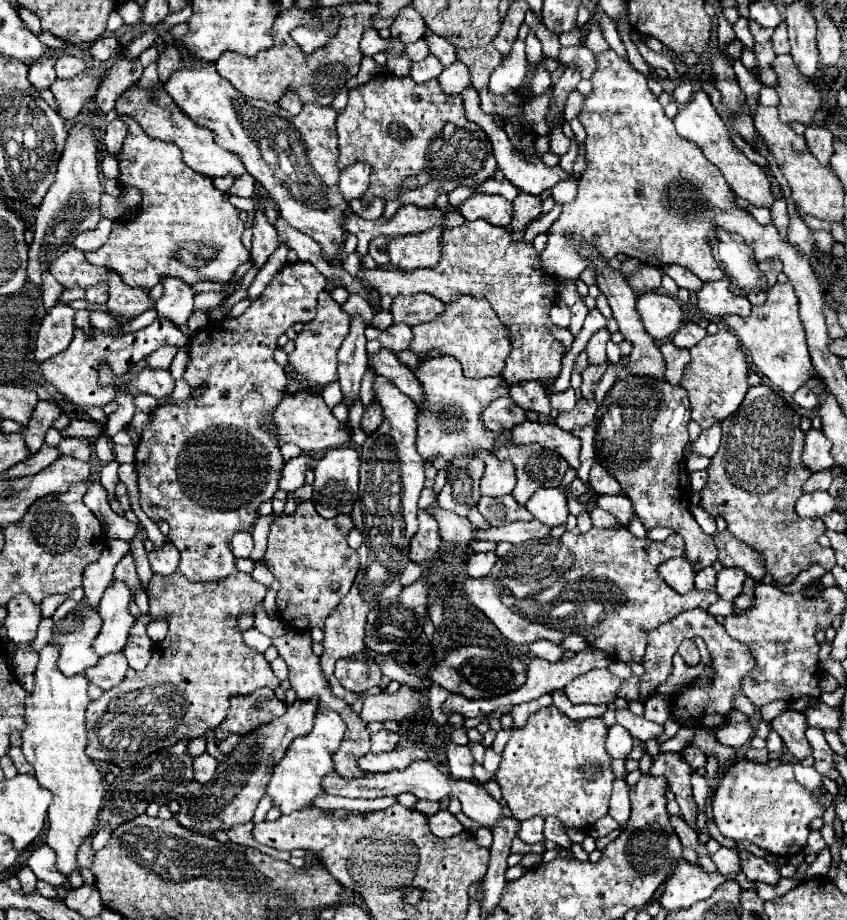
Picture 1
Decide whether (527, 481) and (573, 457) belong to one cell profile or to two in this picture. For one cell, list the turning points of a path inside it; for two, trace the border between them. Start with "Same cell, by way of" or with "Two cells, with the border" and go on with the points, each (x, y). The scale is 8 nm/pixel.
Two cells, with the border (512, 439), (518, 444), (538, 443), (544, 446), (544, 448), (558, 452), (569, 464), (569, 468)

